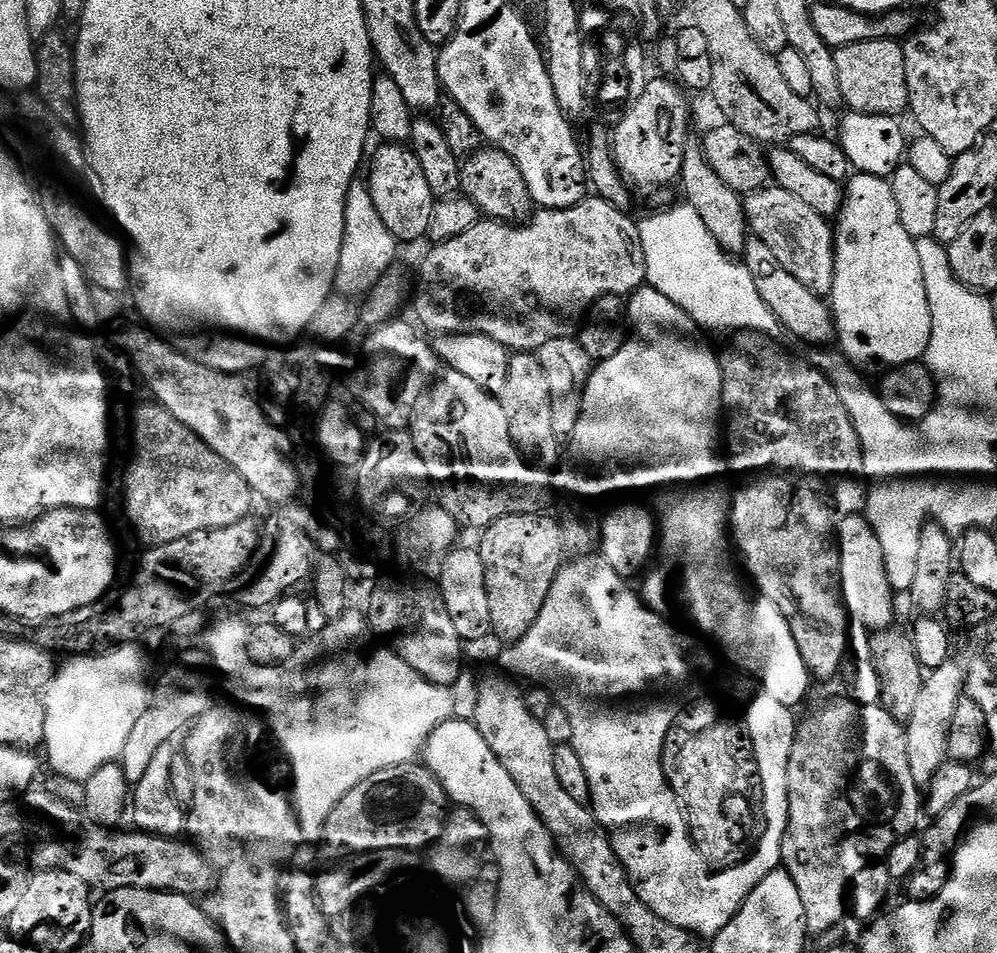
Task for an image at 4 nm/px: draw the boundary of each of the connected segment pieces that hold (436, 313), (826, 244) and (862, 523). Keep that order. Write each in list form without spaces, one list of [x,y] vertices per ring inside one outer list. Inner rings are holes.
[[[586,198],[582,202],[578,202],[578,206],[570,206],[566,210],[554,210],[553,208],[542,208],[533,211],[531,217],[521,224],[506,224],[503,220],[494,220],[491,218],[481,218],[476,221],[474,226],[470,226],[470,230],[466,230],[462,234],[458,234],[452,240],[445,240],[443,242],[437,243],[435,247],[431,249],[429,257],[426,258],[424,264],[421,264],[418,268],[418,273],[420,273],[420,285],[415,285],[414,296],[416,292],[416,316],[415,319],[418,321],[419,327],[421,329],[427,330],[432,334],[447,334],[449,332],[481,332],[486,334],[486,338],[494,338],[494,342],[502,342],[502,346],[506,346],[513,353],[517,352],[531,352],[533,354],[539,353],[542,346],[546,346],[546,342],[551,340],[557,340],[563,336],[572,336],[573,333],[577,331],[578,325],[583,321],[587,311],[592,307],[592,304],[598,298],[602,296],[623,296],[627,297],[629,294],[636,291],[637,288],[645,287],[648,275],[646,274],[646,258],[644,257],[644,251],[642,250],[642,238],[640,237],[640,229],[638,227],[637,221],[631,220],[628,217],[629,213],[622,208],[616,208],[612,205],[609,200],[602,200],[599,198]]]
[[[775,186],[759,188],[756,192],[747,193],[743,197],[743,202],[751,235],[758,237],[762,242],[766,242],[766,246],[770,246],[770,250],[774,250],[774,258],[778,258],[781,266],[790,270],[790,274],[794,274],[794,278],[798,278],[804,286],[810,286],[820,296],[827,297],[834,286],[836,251],[832,245],[833,225],[826,222],[825,217],[820,216],[814,210],[810,210],[810,206],[806,206],[806,202],[802,202],[797,196],[790,194],[790,190],[782,190]]]
[[[867,515],[848,516],[840,523],[838,533],[840,549],[840,589],[844,595],[844,604],[852,620],[862,622],[872,632],[882,632],[893,627],[896,616],[896,604],[892,601],[894,589],[888,581],[886,562],[882,554],[882,542],[874,534]]]

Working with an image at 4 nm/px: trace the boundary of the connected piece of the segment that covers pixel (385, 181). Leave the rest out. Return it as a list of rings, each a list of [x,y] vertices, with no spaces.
[[[387,142],[379,146],[381,148],[373,156],[371,153],[366,183],[382,222],[386,222],[386,230],[390,230],[390,234],[394,234],[397,241],[427,237],[430,218],[434,214],[438,197],[430,190],[426,174],[422,174],[422,165],[418,163],[411,147]]]

